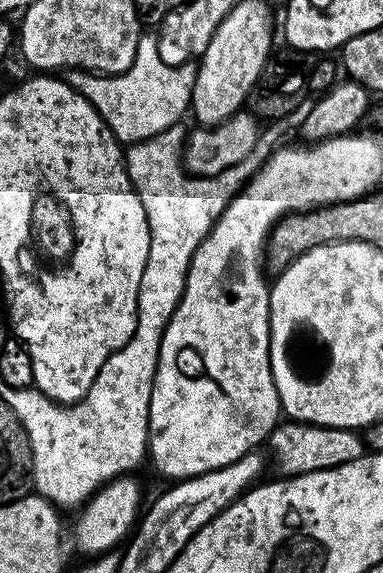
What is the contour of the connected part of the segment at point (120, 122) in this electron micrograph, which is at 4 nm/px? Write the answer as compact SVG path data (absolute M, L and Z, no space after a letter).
M153 33L142 34L135 61L131 69L121 75L98 75L84 71L70 71L67 82L99 113L99 117L111 129L118 143L128 145L163 133L168 127L182 122L181 114L190 110L193 82L197 67L192 62L182 67L163 65L159 57L157 37Z

